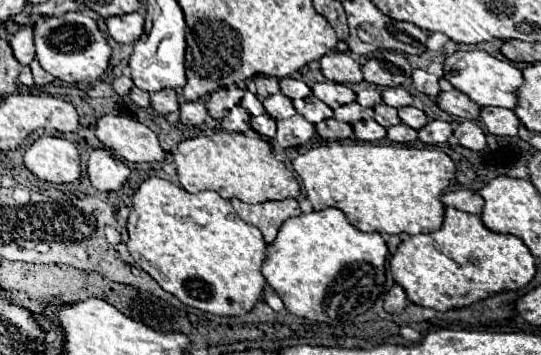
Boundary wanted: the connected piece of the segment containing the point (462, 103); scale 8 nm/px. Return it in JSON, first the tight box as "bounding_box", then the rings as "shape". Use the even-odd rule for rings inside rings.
{"bounding_box":[437,90,481,120],"shape":[[[451,90],[451,92],[441,92],[437,96],[437,104],[441,110],[445,110],[451,116],[463,118],[463,120],[477,120],[481,114],[481,106],[475,104],[471,98],[467,98],[463,92],[459,90]]]}

